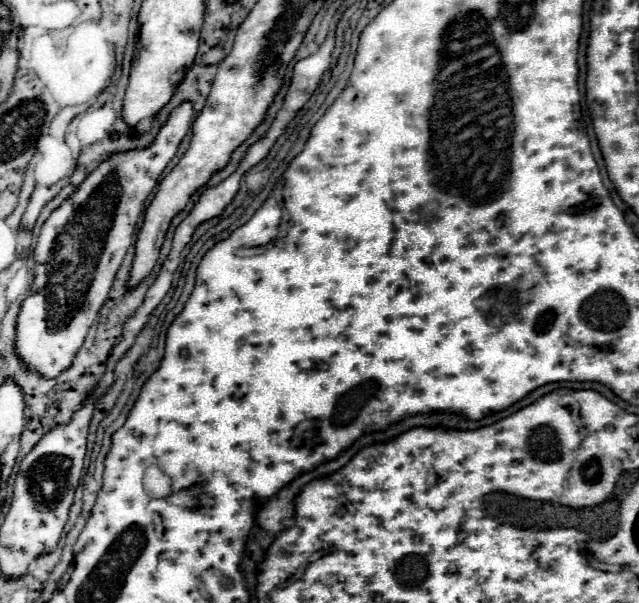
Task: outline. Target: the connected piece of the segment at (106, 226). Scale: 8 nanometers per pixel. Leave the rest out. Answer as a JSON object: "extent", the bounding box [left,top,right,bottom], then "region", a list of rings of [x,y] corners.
{"extent":[16,104,192,380],"region":[[[192,104],[178,106],[170,120],[160,128],[156,142],[144,150],[132,150],[126,154],[114,154],[104,160],[80,186],[78,190],[60,206],[56,208],[50,218],[44,222],[42,232],[38,236],[38,244],[34,248],[34,284],[32,294],[22,302],[20,316],[16,318],[16,356],[24,360],[24,368],[32,368],[32,372],[44,376],[46,380],[56,378],[60,372],[72,366],[76,352],[80,350],[88,328],[98,316],[98,310],[108,298],[110,286],[114,282],[116,270],[126,256],[132,236],[136,232],[138,216],[144,208],[146,198],[154,190],[160,174],[174,158],[180,140],[192,126]]]}

